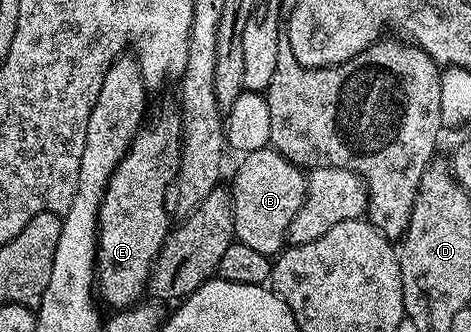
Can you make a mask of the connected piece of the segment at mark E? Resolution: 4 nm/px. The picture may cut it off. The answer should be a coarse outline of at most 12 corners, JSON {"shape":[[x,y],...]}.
{"shape":[[163,107],[115,168],[97,221],[95,286],[142,301],[171,229],[181,116]]}

